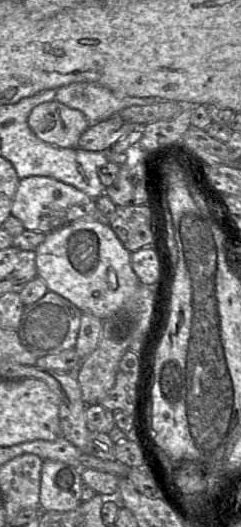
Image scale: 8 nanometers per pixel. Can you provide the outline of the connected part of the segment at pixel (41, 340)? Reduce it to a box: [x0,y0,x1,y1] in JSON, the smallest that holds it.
[17,291,82,359]

